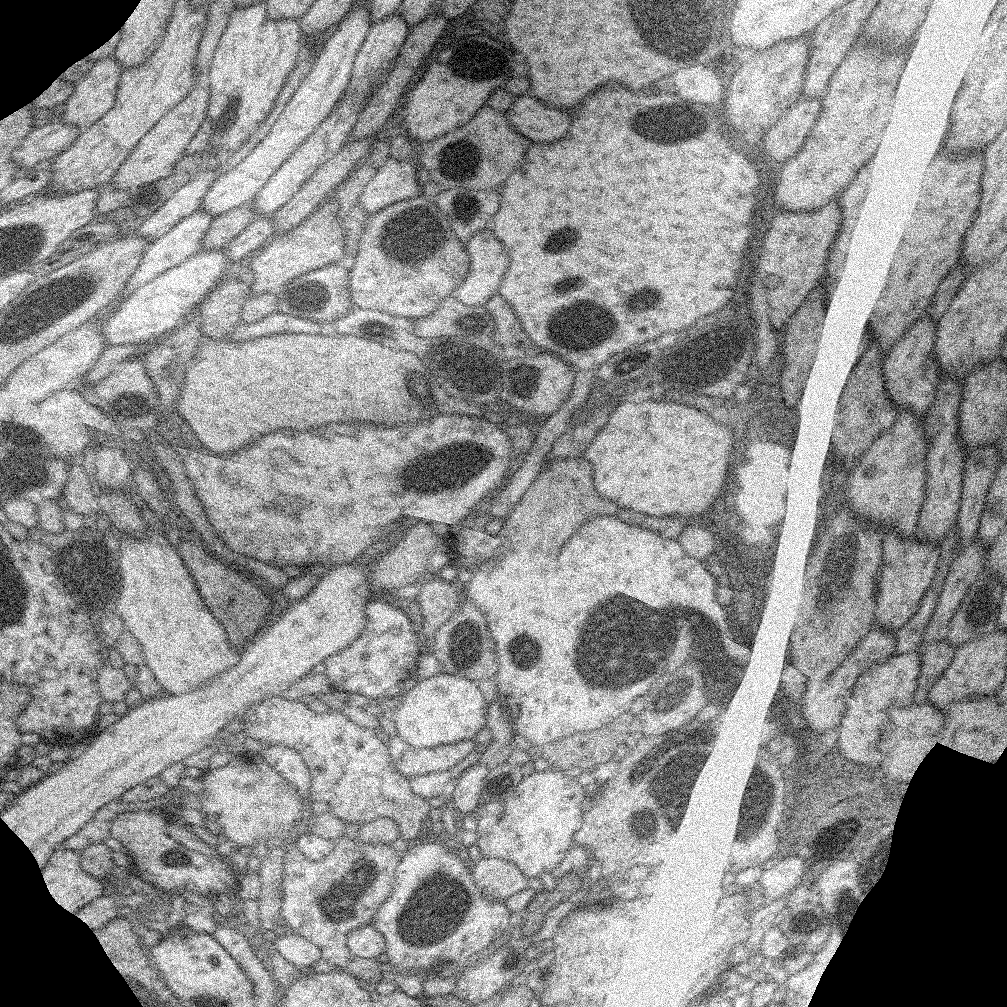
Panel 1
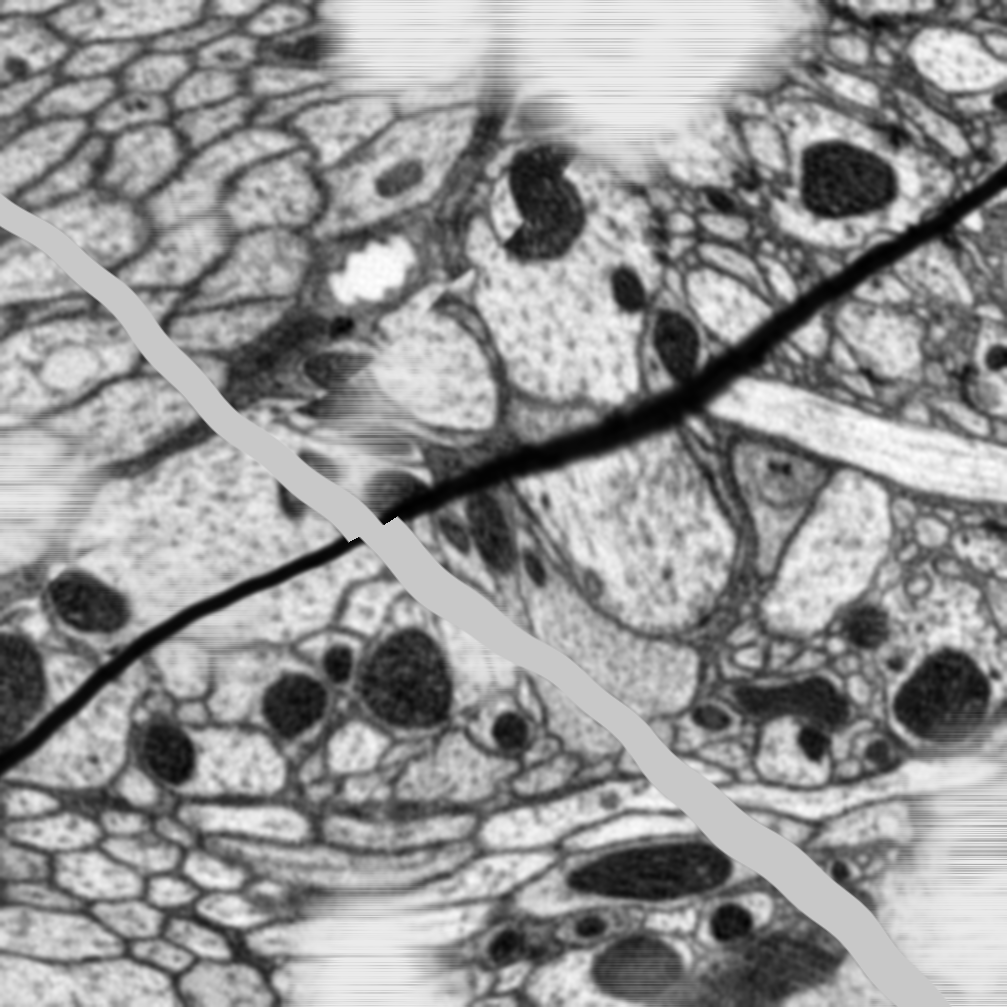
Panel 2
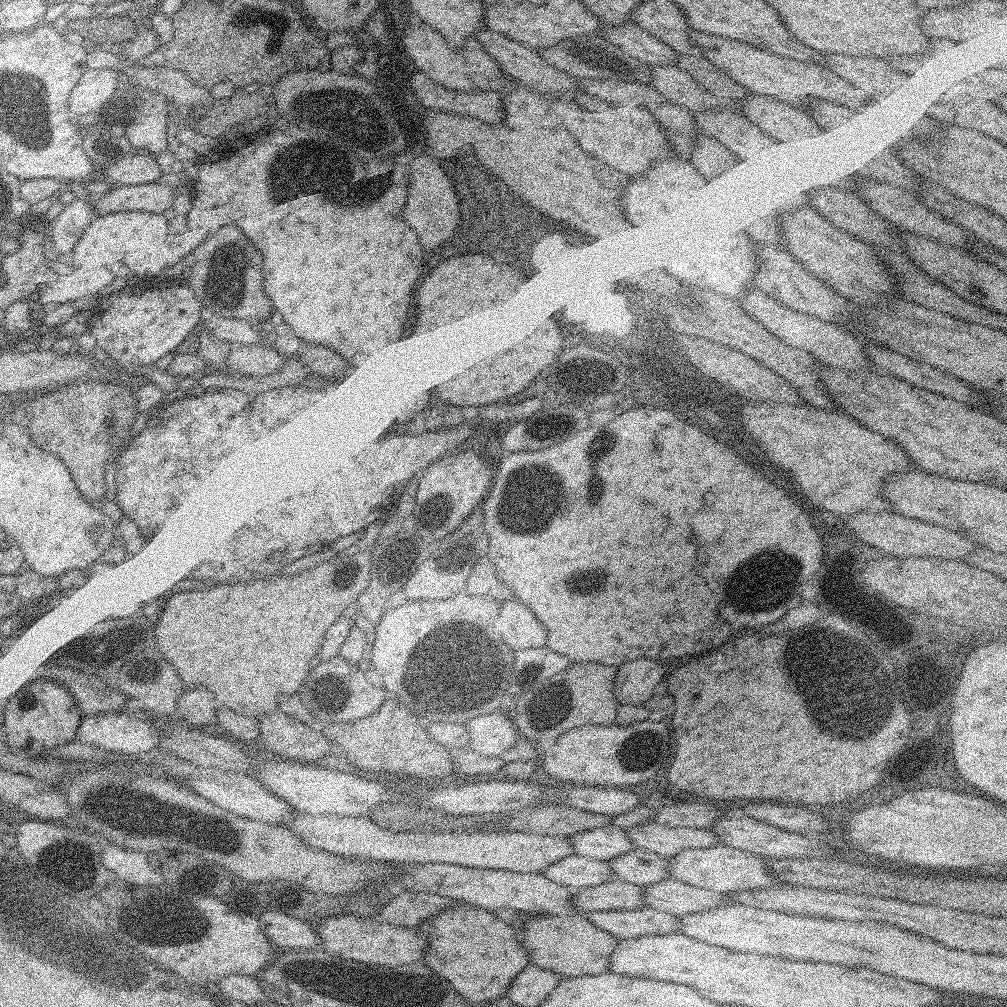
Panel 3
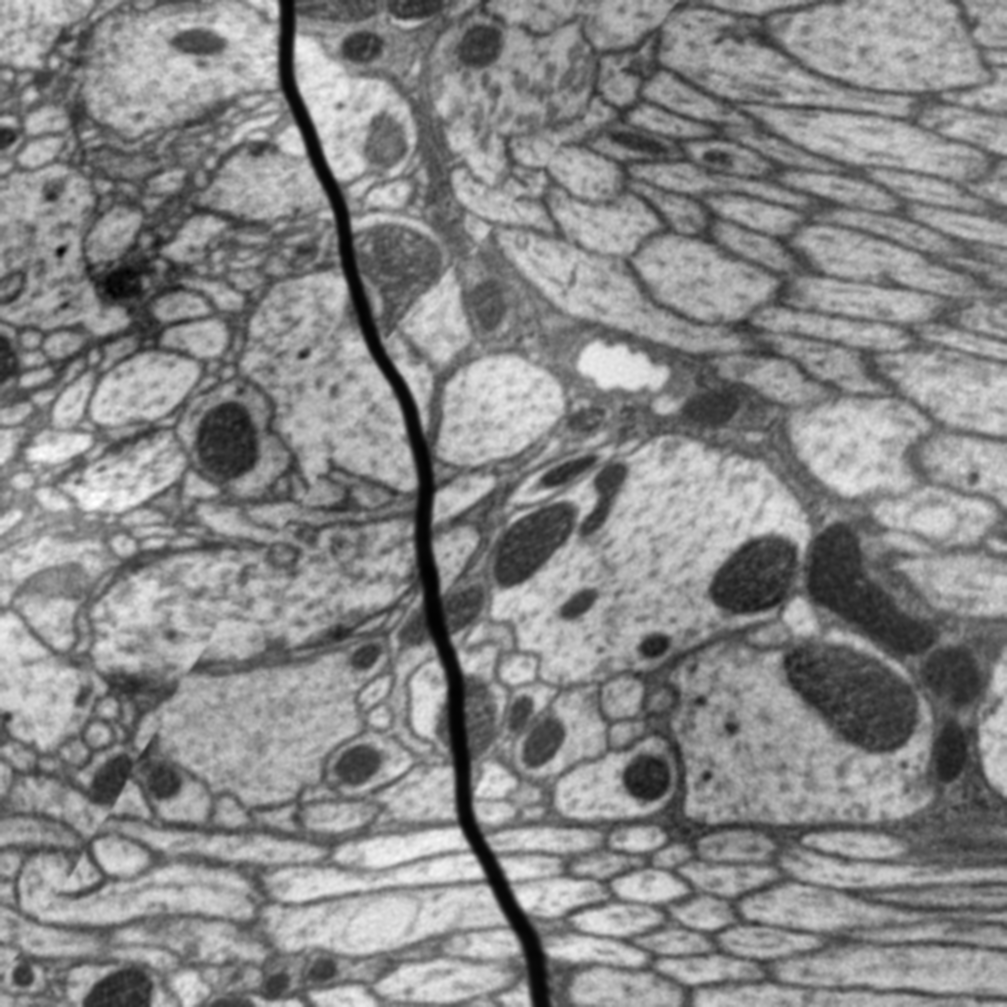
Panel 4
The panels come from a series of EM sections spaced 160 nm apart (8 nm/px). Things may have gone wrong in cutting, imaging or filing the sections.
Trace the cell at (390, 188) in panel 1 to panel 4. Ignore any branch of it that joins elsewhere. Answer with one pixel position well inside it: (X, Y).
(496, 783)

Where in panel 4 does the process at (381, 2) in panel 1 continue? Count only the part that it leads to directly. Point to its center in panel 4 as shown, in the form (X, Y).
(704, 913)

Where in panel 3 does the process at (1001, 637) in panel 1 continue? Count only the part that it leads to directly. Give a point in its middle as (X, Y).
(540, 26)

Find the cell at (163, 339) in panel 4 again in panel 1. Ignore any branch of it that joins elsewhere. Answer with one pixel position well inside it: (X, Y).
(412, 761)

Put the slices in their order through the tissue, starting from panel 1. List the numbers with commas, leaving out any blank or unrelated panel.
1, 2, 3, 4

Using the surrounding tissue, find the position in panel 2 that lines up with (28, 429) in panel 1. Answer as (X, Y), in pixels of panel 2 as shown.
(795, 721)

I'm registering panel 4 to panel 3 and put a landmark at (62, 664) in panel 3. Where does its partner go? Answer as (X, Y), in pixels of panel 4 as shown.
(56, 815)

